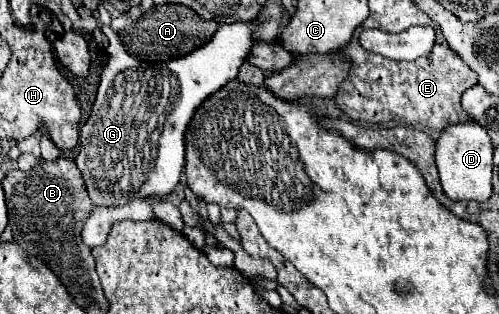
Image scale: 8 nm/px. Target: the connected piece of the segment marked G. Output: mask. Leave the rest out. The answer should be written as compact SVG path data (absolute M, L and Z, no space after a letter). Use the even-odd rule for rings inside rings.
M259 17L247 23L239 23L239 21L225 23L215 31L209 43L197 47L187 55L181 55L177 59L167 59L161 63L149 63L149 61L131 57L123 49L119 35L111 27L107 25L103 27L103 33L109 37L107 65L103 67L103 73L101 73L93 111L85 121L85 125L81 127L81 139L79 139L81 147L75 157L75 163L81 169L85 185L89 187L89 197L93 199L93 205L115 207L131 199L165 197L175 189L185 165L185 131L195 111L215 91L219 91L221 87L225 87L225 83L237 77L239 67L243 65L251 47L255 45L253 33L257 31L257 27L259 27Z

